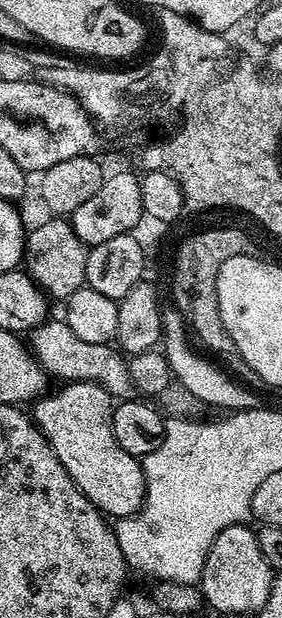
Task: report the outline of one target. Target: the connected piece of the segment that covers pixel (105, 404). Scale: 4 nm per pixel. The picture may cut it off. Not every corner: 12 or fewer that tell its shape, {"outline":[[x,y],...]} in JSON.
{"outline":[[66,383],[34,424],[103,515],[136,516],[139,456],[112,433],[115,400]]}

